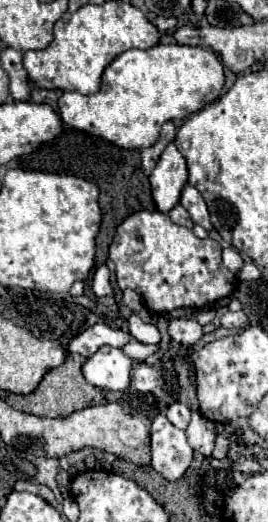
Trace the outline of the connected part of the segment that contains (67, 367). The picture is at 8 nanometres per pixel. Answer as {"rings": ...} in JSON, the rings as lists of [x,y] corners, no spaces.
{"rings":[[[67,352],[65,362],[53,370],[49,370],[45,374],[45,378],[39,384],[41,390],[31,392],[29,396],[17,396],[17,408],[29,414],[41,414],[41,416],[49,416],[49,418],[61,418],[61,416],[69,416],[75,410],[87,408],[87,406],[95,406],[95,404],[109,404],[109,402],[117,402],[121,398],[119,392],[109,392],[109,390],[101,390],[97,386],[91,386],[83,374],[81,374],[81,356],[79,354],[71,354]]]}

